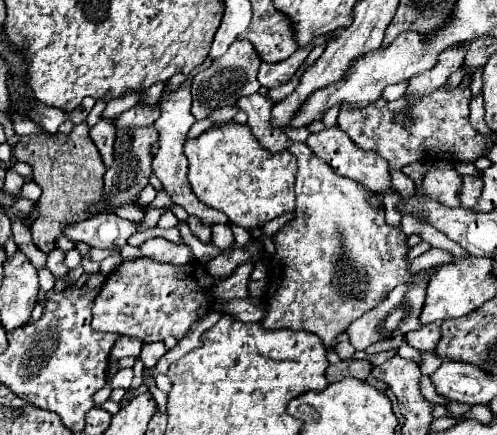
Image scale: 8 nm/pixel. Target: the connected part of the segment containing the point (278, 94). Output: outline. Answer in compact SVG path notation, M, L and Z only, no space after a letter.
M296 72L287 84L271 89L268 92L268 98L273 102L280 102L288 97L295 90L298 82L300 82L300 76L302 76L302 72Z

